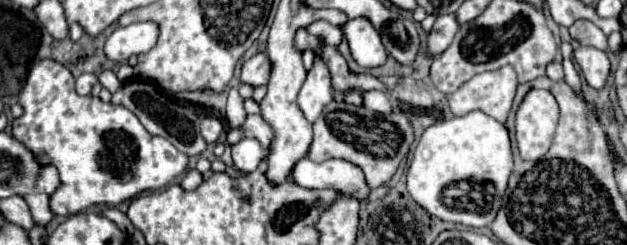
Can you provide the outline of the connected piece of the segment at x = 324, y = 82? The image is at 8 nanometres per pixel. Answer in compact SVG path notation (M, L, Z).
M315 55L313 67L307 73L307 79L299 91L299 107L305 117L313 123L323 107L333 101L333 87L331 87L331 73L321 55Z

